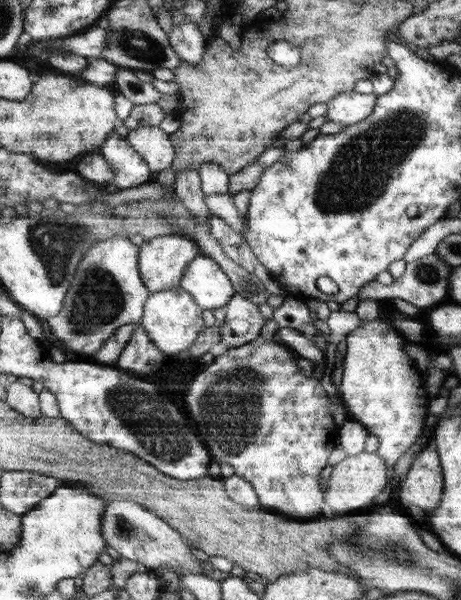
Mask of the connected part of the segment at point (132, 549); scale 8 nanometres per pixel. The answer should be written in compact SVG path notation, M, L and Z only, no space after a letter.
M110 501L103 513L102 535L111 548L118 551L123 559L144 565L151 572L158 568L173 568L180 572L203 575L208 565L192 555L190 545L182 535L168 523L148 511L142 504L133 501Z

